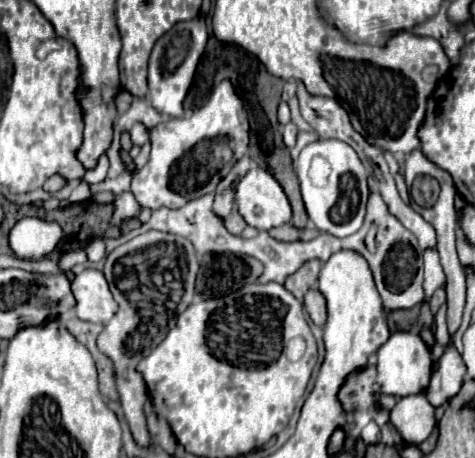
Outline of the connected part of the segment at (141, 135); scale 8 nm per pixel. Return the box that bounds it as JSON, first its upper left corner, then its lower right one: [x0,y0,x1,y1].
[130,124,148,146]

